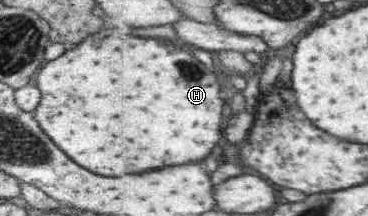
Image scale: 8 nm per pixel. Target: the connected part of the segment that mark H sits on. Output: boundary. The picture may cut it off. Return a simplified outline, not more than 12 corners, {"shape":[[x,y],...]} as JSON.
{"shape":[[114,30],[36,74],[34,120],[98,176],[204,160],[213,65]]}

